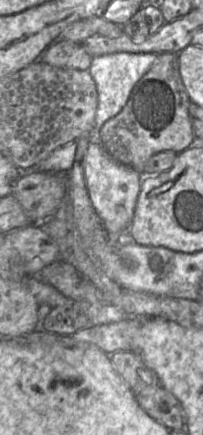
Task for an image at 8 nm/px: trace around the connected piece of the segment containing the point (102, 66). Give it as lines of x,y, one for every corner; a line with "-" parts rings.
115,53
92,58
88,72
96,85
98,108
94,129
88,135
90,143
101,144
103,125
122,111
134,86
149,71
156,58
157,54
154,53

